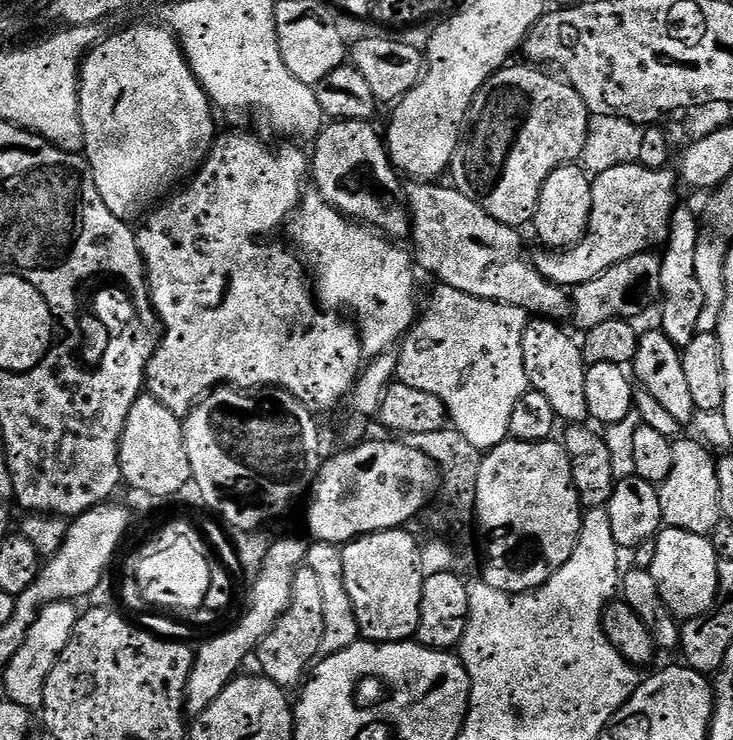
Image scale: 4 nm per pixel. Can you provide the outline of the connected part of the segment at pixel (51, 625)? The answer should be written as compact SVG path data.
M55 600L52 604L44 605L36 613L36 620L30 626L22 646L14 654L14 658L8 663L7 668L3 669L4 688L8 691L5 692L7 699L13 700L15 704L25 706L41 703L46 678L50 674L50 670L54 670L62 650L66 650L66 646L72 637L72 631L78 619L76 607L75 603Z

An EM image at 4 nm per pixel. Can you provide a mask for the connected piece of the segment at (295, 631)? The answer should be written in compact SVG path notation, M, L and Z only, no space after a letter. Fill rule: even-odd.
M302 566L292 579L288 609L277 618L276 624L266 634L266 638L260 642L259 648L254 653L254 660L260 663L259 671L266 679L282 689L293 690L292 688L296 687L299 689L306 673L320 656L323 633L322 586L318 582L318 574L314 574L312 568Z

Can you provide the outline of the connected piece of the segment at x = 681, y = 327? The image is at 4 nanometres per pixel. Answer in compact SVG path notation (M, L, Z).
M684 206L677 207L672 214L672 221L668 227L668 238L666 247L663 249L660 259L660 324L659 331L666 334L666 338L670 338L670 342L674 342L676 347L683 350L689 342L691 342L697 333L698 317L702 314L702 286L698 286L698 238L700 237L701 221Z

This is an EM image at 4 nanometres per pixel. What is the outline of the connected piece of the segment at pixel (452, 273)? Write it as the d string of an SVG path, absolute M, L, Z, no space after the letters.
M412 182L406 188L408 214L412 217L410 241L416 247L415 263L419 267L421 264L430 275L437 276L443 287L462 290L462 294L470 294L474 298L518 306L523 312L546 320L567 321L572 314L571 295L565 289L550 283L537 270L530 256L524 253L521 233L509 224L500 224L490 218L486 210L478 206L478 202L470 202L470 198L466 198L466 194L462 194L455 186L440 183L444 182Z

